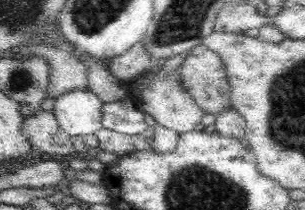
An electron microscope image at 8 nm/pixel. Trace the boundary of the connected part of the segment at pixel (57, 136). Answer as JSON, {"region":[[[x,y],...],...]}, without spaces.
{"region":[[[41,110],[33,116],[26,117],[19,133],[23,133],[23,136],[31,141],[31,146],[36,152],[80,155],[73,148],[71,136],[59,127],[53,113]]]}

